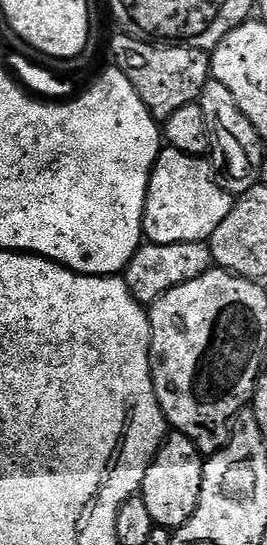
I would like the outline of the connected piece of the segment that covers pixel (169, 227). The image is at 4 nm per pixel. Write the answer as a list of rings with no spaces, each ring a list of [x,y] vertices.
[[[165,145],[149,174],[141,230],[148,242],[159,245],[204,243],[231,213],[233,201],[234,196],[222,189],[214,164],[208,158],[184,155],[179,149]]]

